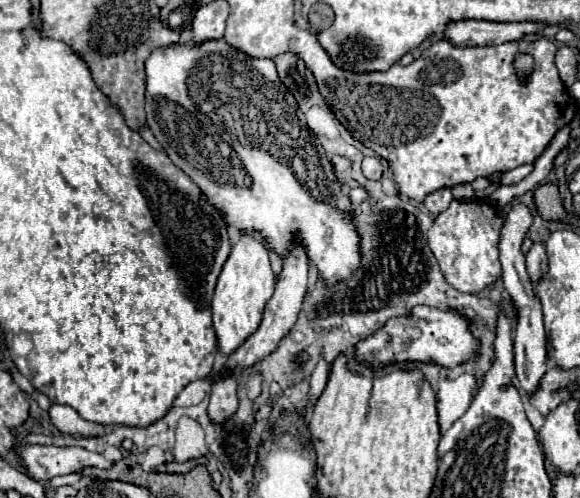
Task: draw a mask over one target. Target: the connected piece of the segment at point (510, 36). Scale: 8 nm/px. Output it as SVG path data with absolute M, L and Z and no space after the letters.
M455 20L445 26L441 40L451 42L457 48L495 46L511 40L519 40L525 34L533 34L545 24L535 22L487 22L487 20Z

